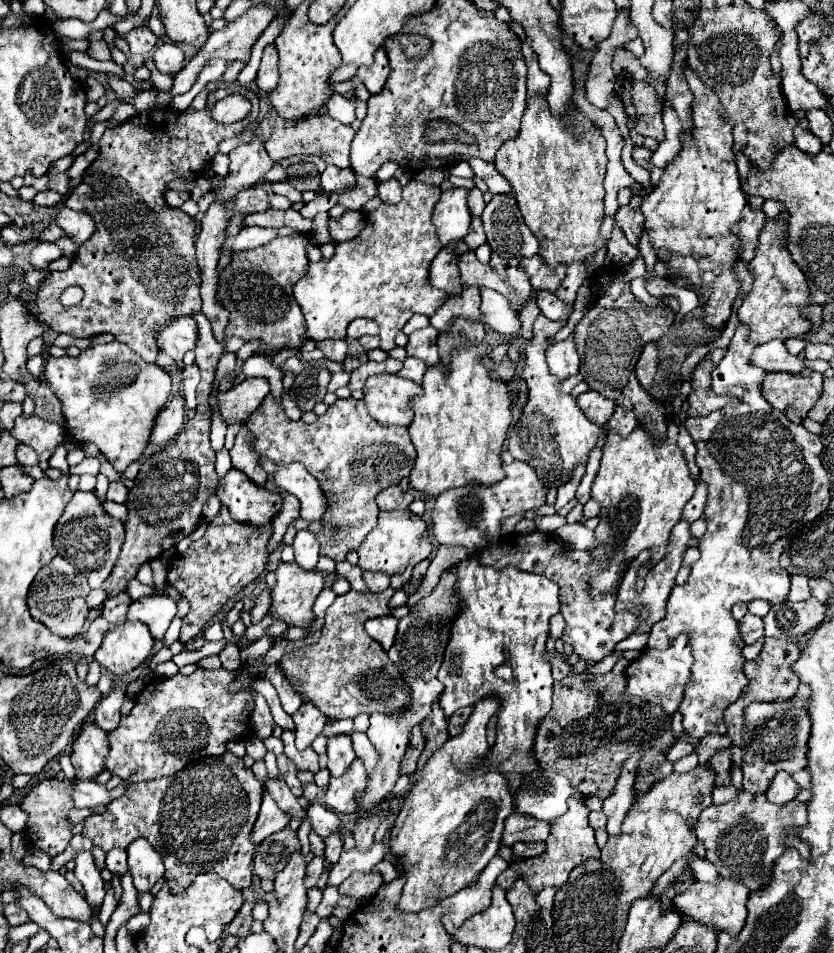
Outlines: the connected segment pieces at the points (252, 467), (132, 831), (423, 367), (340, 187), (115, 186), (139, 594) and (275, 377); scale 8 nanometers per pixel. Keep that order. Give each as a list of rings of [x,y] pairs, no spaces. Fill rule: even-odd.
[[[243,426],[235,438],[235,446],[229,450],[231,454],[231,464],[233,468],[245,472],[255,484],[263,486],[267,482],[267,472],[261,468],[261,456],[253,450],[255,436]]]
[[[231,752],[223,756],[207,756],[197,762],[191,762],[187,768],[179,770],[169,778],[129,784],[123,796],[113,800],[103,814],[91,814],[89,818],[85,818],[81,834],[89,838],[93,846],[99,846],[103,852],[109,852],[111,848],[125,850],[137,838],[151,840],[151,846],[163,856],[165,864],[163,878],[173,894],[185,892],[189,884],[195,880],[195,876],[201,872],[215,872],[221,878],[225,878],[233,888],[245,890],[251,886],[253,878],[251,860],[255,846],[249,840],[251,836],[249,832],[253,830],[253,824],[257,820],[261,794],[263,794],[261,784],[257,782],[251,768],[245,768],[241,758],[233,756]]]
[[[407,356],[403,360],[403,370],[399,372],[399,376],[407,378],[407,380],[415,380],[417,384],[421,384],[423,382],[423,372],[427,372],[427,364],[423,364],[423,360]]]
[[[327,166],[321,174],[321,188],[327,192],[343,192],[347,188],[355,188],[355,172],[351,168]]]
[[[235,86],[219,88],[209,94],[209,102],[205,110],[186,109],[174,111],[166,107],[153,106],[151,110],[137,112],[127,122],[107,128],[99,142],[99,156],[83,174],[81,184],[69,194],[67,206],[71,210],[89,212],[95,220],[95,234],[83,242],[77,254],[71,260],[71,266],[65,272],[51,272],[39,290],[35,292],[35,300],[27,304],[27,312],[35,316],[41,324],[49,326],[57,334],[69,334],[75,338],[91,338],[103,332],[113,334],[123,344],[133,348],[145,362],[155,364],[157,354],[161,352],[159,344],[155,344],[155,328],[167,320],[167,316],[193,316],[201,310],[199,286],[201,272],[195,260],[195,218],[185,212],[167,206],[165,190],[167,184],[175,178],[195,180],[205,176],[211,168],[213,156],[219,152],[219,142],[225,138],[233,138],[245,130],[249,124],[247,118],[237,124],[217,124],[209,116],[209,104],[231,94]],[[67,286],[81,286],[85,290],[85,298],[71,308],[61,306],[59,296]]]
[[[131,580],[129,586],[127,586],[127,594],[129,594],[133,600],[139,600],[139,598],[143,598],[143,596],[153,594],[153,588],[151,588],[151,586],[143,586],[143,584],[137,582],[137,580]]]
[[[255,352],[251,358],[245,360],[245,368],[243,368],[245,376],[259,376],[265,378],[270,384],[272,394],[282,394],[283,392],[283,372],[271,362],[269,354],[259,354]]]

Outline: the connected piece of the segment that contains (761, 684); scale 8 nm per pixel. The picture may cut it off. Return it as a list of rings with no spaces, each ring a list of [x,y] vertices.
[[[803,636],[801,640],[791,640],[791,638],[765,638],[765,648],[763,652],[753,660],[745,664],[745,674],[749,678],[749,686],[743,690],[743,694],[739,696],[739,700],[735,704],[731,704],[725,712],[725,724],[727,724],[727,736],[731,738],[733,746],[743,746],[743,738],[741,738],[741,726],[743,726],[743,710],[751,704],[751,702],[767,702],[767,700],[789,700],[791,696],[795,696],[799,687],[799,680],[795,676],[795,672],[791,672],[791,664],[799,658],[799,650],[805,644],[807,636]]]

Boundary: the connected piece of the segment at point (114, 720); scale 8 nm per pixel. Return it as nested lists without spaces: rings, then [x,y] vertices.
[[[111,690],[107,696],[103,696],[103,700],[99,702],[99,706],[95,708],[95,722],[105,730],[111,732],[117,728],[119,724],[119,708],[123,704],[125,692],[123,690]]]

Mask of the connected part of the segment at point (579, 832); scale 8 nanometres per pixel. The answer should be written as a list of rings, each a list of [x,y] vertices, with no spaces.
[[[569,800],[569,810],[567,814],[555,818],[553,826],[551,826],[551,836],[547,838],[547,852],[535,858],[527,858],[523,862],[515,862],[511,864],[509,870],[505,870],[497,884],[499,888],[503,888],[507,892],[507,888],[511,888],[511,884],[515,880],[525,880],[533,892],[541,892],[543,888],[559,888],[567,882],[569,872],[579,866],[581,862],[589,860],[589,858],[599,858],[599,846],[595,846],[595,836],[593,836],[593,828],[589,826],[589,810],[585,804],[577,802],[577,800]]]

